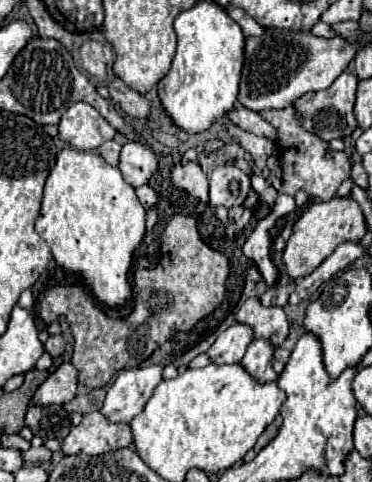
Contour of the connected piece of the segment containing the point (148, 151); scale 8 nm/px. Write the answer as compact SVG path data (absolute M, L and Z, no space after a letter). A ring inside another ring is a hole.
M127 141L121 149L119 169L129 185L133 187L147 185L151 175L157 171L157 155L147 143Z

